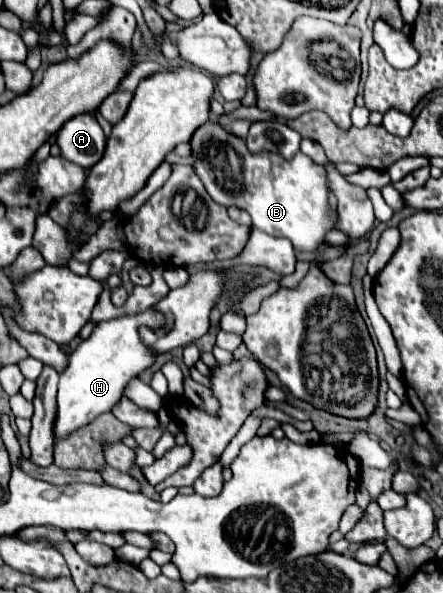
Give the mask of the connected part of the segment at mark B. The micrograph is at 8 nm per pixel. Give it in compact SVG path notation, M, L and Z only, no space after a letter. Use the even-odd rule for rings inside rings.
M216 122L202 124L190 144L196 158L194 170L214 202L244 208L252 216L254 228L276 238L288 238L296 252L316 252L326 246L326 234L334 230L338 222L338 214L328 202L326 166L316 164L302 152L292 160L284 160L278 154L248 154L248 150L244 150L244 140L236 138ZM226 146L242 158L240 176L230 174Z

